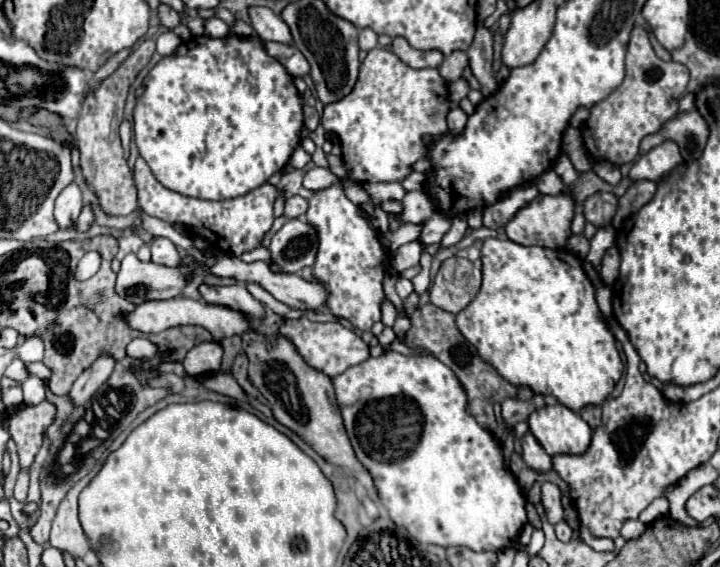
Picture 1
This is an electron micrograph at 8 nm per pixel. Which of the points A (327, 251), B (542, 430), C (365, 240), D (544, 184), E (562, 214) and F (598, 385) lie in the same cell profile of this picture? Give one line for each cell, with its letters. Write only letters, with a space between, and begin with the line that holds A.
A C
B
D
E
F

